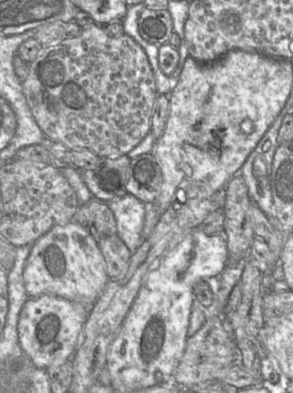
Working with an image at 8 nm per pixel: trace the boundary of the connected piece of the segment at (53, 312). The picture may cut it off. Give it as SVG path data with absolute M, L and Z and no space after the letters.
M54 295L30 297L22 307L18 320L20 347L36 368L46 370L71 358L77 338L87 320L89 309L81 303Z

